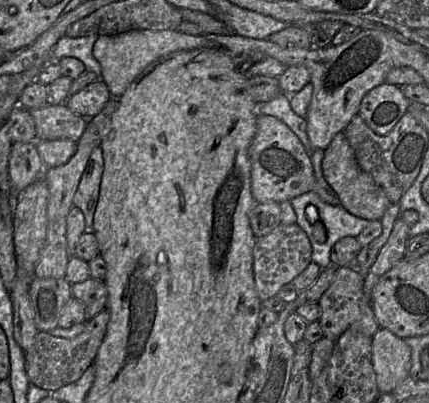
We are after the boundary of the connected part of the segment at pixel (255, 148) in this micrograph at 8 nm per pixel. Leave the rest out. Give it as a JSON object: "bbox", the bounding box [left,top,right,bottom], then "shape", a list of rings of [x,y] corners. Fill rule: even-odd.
{"bbox":[249,114,315,203],"shape":[[[259,114],[257,131],[249,147],[251,163],[251,193],[256,203],[267,201],[290,201],[294,197],[313,189],[315,176],[310,155],[298,136],[281,120],[269,115]]]}

